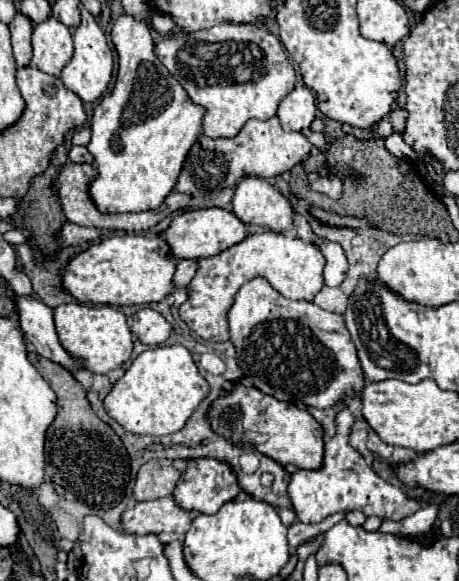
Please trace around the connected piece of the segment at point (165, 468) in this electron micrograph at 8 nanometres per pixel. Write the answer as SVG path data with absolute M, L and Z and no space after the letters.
M158 458L146 462L136 476L134 498L136 500L156 500L162 496L170 496L182 478L182 472L172 466L168 458Z

